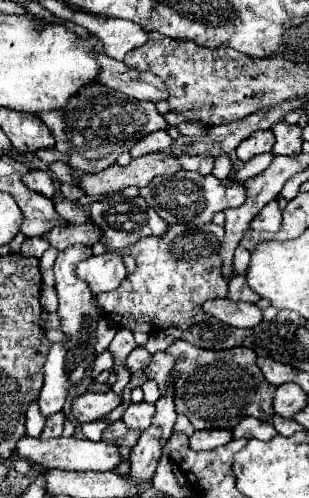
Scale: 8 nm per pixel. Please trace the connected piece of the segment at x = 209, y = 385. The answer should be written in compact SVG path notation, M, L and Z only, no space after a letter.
M175 339L165 353L175 357L177 413L187 415L195 429L233 429L245 417L261 421L269 421L273 417L275 411L271 403L275 387L261 375L251 349L231 347L213 351Z

